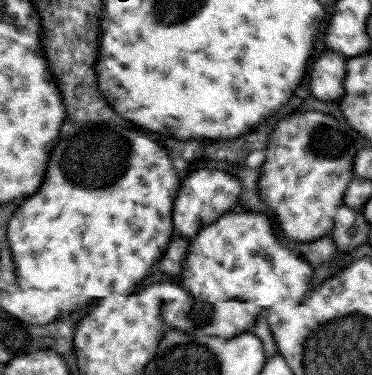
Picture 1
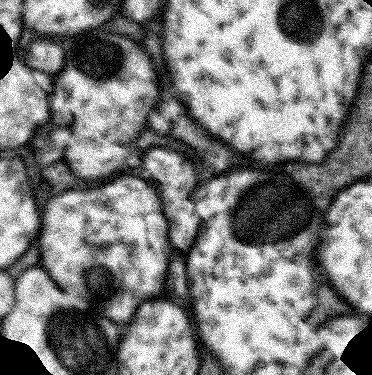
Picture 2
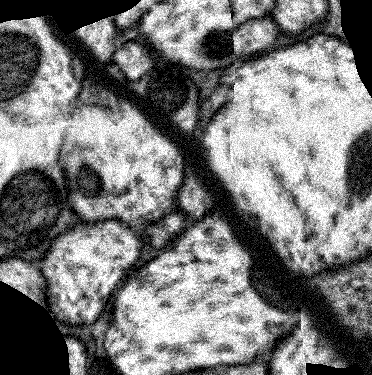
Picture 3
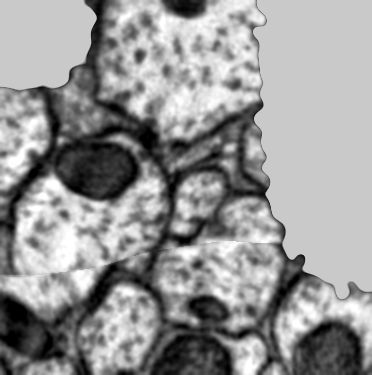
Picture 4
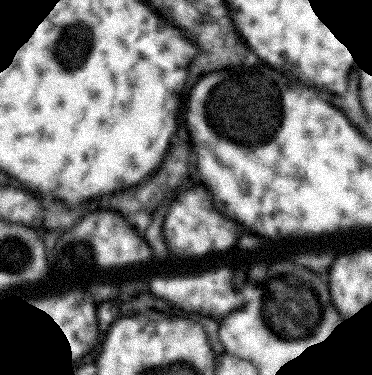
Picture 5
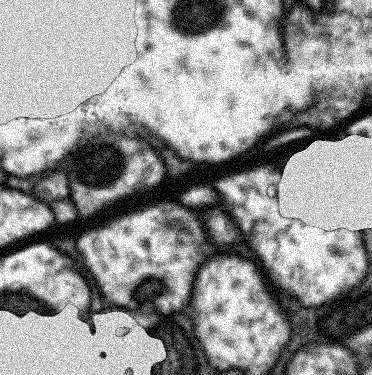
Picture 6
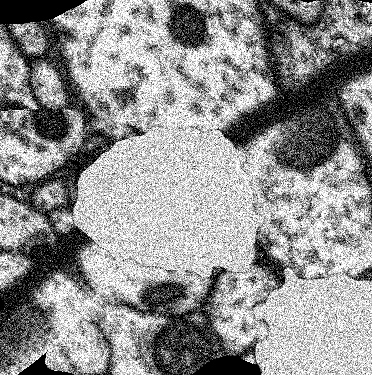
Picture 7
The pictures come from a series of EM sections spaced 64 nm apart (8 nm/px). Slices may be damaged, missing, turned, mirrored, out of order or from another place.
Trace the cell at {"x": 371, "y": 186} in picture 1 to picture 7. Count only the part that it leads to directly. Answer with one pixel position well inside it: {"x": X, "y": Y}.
{"x": 65, "y": 220}

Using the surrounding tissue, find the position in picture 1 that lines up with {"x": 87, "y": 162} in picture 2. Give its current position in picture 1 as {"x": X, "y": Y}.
{"x": 306, "y": 223}

